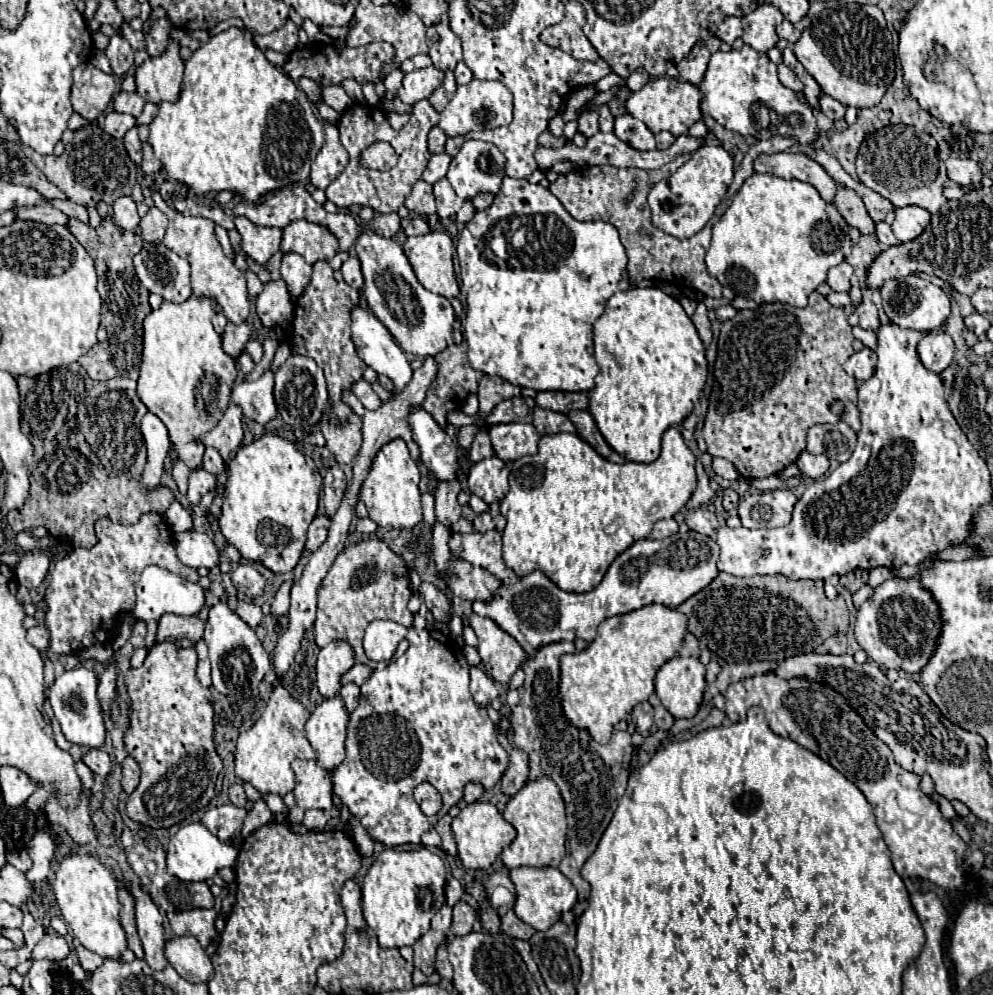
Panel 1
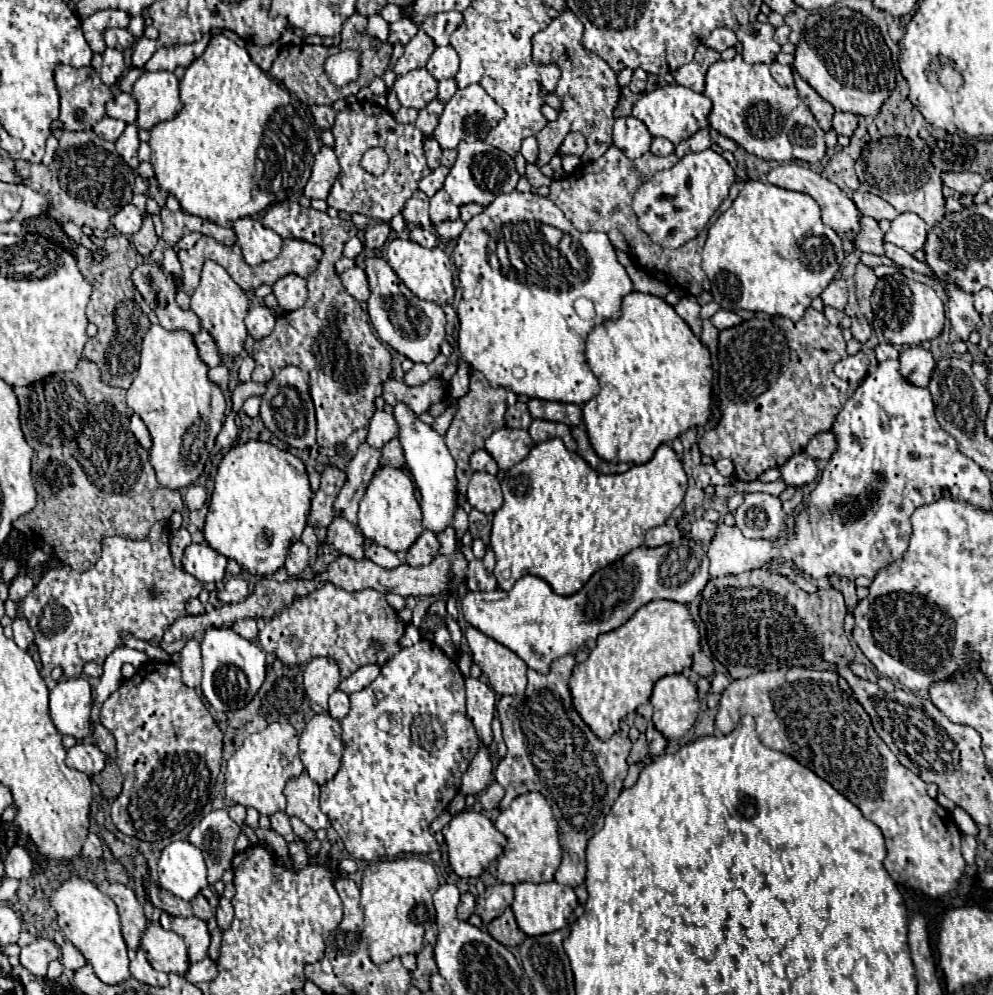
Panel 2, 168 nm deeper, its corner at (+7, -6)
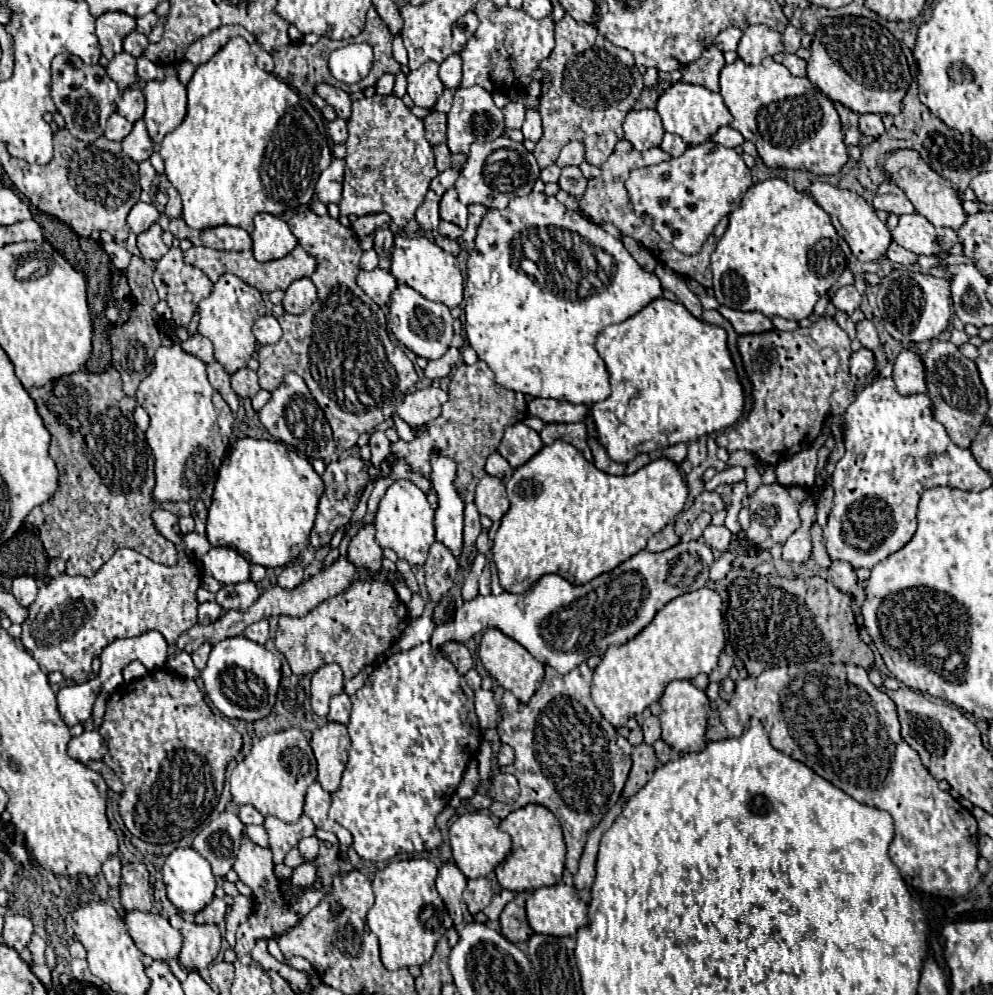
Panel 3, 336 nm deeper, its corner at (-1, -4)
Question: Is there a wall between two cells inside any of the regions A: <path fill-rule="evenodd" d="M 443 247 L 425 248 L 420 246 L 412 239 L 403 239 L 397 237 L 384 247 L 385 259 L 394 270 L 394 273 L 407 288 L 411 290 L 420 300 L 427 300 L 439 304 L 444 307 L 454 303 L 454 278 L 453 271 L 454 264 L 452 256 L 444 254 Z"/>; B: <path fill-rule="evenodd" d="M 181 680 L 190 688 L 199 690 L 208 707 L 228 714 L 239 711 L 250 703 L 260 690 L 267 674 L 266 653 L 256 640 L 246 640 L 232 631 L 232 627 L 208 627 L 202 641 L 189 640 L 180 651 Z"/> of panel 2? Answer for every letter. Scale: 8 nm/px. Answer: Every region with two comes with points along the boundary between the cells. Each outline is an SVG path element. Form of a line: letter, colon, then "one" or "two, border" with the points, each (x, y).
A: one
B: two, border (201, 641), (202, 670), (199, 689)

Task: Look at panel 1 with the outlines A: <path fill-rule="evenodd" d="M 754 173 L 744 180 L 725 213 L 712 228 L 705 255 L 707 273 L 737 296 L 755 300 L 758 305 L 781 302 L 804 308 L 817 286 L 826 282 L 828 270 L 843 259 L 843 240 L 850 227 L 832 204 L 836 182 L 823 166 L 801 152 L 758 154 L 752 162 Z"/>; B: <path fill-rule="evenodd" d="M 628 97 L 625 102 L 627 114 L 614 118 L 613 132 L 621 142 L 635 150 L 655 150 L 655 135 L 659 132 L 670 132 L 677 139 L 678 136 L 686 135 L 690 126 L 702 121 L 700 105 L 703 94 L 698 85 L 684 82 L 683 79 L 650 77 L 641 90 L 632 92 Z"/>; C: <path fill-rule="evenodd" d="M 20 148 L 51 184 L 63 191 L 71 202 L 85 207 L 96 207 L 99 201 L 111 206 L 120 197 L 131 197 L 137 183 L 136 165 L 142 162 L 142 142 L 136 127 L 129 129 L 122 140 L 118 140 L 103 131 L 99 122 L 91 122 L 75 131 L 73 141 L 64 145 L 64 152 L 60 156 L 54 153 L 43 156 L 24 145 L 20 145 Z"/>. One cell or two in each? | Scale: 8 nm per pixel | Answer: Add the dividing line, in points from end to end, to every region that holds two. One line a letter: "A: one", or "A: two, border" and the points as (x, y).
A: two, border (754, 172), (767, 171), (783, 178), (807, 181), (826, 201), (831, 203)
B: two, border (627, 113), (637, 117), (654, 135)
C: two, border (122, 140), (126, 154), (136, 164)

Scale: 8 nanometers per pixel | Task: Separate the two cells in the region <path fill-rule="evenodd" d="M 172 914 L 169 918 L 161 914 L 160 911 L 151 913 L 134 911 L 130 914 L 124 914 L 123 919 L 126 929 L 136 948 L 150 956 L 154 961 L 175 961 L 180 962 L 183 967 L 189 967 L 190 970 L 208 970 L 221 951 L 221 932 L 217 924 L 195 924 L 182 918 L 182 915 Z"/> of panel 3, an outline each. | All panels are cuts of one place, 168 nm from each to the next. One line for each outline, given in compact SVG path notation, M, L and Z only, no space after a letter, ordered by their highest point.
M134 911L123 915L126 929L136 948L154 961L175 961L180 957L183 937L160 911Z
M172 914L170 924L182 934L182 950L177 958L180 965L190 970L208 970L221 951L221 932L217 924L195 924L182 918L182 915Z

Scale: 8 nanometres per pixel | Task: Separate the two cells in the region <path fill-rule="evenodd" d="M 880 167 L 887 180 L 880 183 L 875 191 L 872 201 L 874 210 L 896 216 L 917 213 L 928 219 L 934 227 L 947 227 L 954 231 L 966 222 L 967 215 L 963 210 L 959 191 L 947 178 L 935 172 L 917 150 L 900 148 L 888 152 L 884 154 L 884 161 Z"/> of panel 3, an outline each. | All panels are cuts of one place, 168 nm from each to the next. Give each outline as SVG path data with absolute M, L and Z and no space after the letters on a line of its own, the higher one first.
M900 148L888 152L884 154L884 161L880 167L888 181L904 192L908 201L914 206L915 213L924 216L934 227L947 227L956 231L966 222L967 215L963 210L959 191L947 178L935 172L917 150Z
M888 179L878 186L872 205L874 210L887 212L889 215L903 216L915 213L914 206L908 201L904 192L898 186L891 184Z

